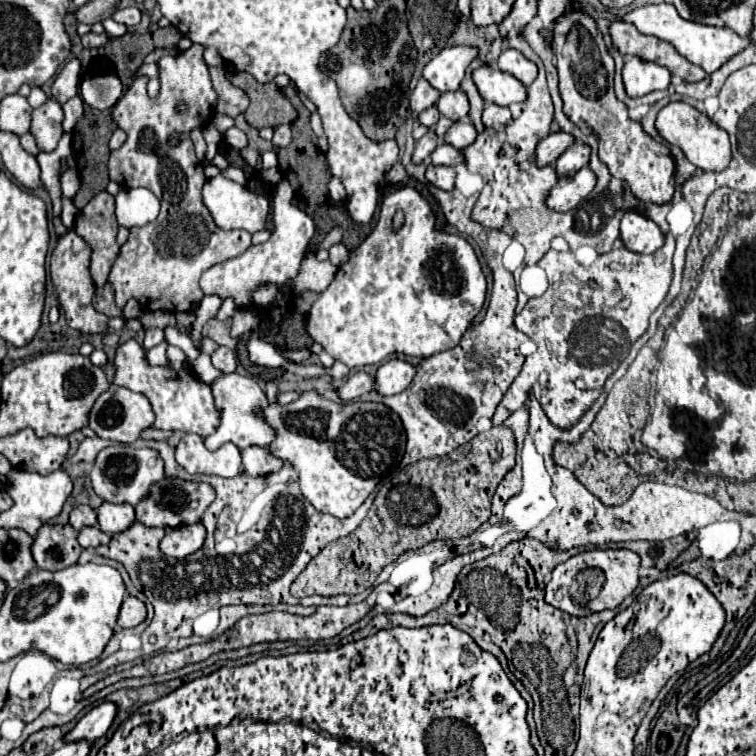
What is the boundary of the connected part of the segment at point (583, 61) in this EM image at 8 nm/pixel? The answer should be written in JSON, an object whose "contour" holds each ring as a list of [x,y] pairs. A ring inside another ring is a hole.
{"contour":[[[570,12],[568,16],[562,16],[554,26],[554,56],[556,56],[556,68],[560,76],[560,94],[564,100],[564,114],[578,126],[578,128],[592,128],[592,132],[598,138],[600,144],[600,160],[610,168],[612,176],[628,182],[632,194],[644,202],[654,204],[666,204],[674,196],[674,158],[670,150],[650,138],[640,122],[634,122],[628,116],[628,108],[624,102],[620,102],[614,94],[614,60],[608,54],[604,40],[596,28],[596,22],[590,16],[584,16],[582,12]]]}

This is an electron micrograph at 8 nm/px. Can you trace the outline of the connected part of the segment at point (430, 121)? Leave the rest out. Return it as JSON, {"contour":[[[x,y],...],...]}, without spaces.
{"contour":[[[430,106],[430,108],[426,108],[422,114],[420,114],[420,124],[424,124],[424,126],[434,126],[436,122],[438,122],[438,118],[440,118],[440,112],[438,112],[438,108],[436,106]]]}

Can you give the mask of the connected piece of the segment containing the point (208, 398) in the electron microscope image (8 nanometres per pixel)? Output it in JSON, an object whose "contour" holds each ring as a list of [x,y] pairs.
{"contour":[[[126,340],[116,346],[116,356],[112,360],[112,366],[116,368],[116,374],[112,376],[112,384],[126,386],[134,392],[142,392],[156,414],[154,428],[160,430],[182,430],[182,432],[194,432],[202,438],[212,434],[220,424],[220,412],[214,404],[214,396],[208,384],[198,380],[198,376],[184,368],[186,354],[174,346],[168,346],[168,364],[166,366],[152,366],[146,358],[144,346],[140,346],[136,340]]]}

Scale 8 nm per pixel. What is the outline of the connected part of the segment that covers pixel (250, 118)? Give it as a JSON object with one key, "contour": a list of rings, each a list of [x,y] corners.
{"contour":[[[238,72],[230,80],[234,86],[244,90],[250,98],[250,106],[244,112],[246,122],[254,128],[280,126],[294,122],[294,106],[280,94],[276,84],[260,84],[248,72]]]}

